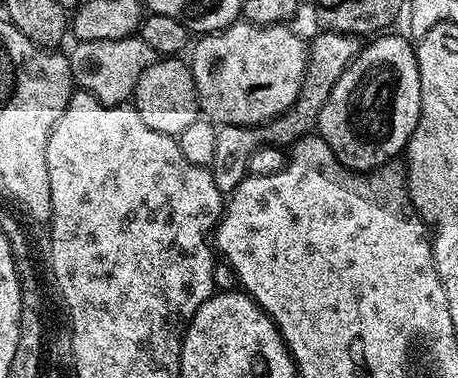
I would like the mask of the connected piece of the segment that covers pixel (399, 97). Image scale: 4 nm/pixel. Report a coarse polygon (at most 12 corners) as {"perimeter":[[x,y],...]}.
{"perimeter":[[371,38],[316,124],[369,173],[401,156],[420,113],[416,47]]}

